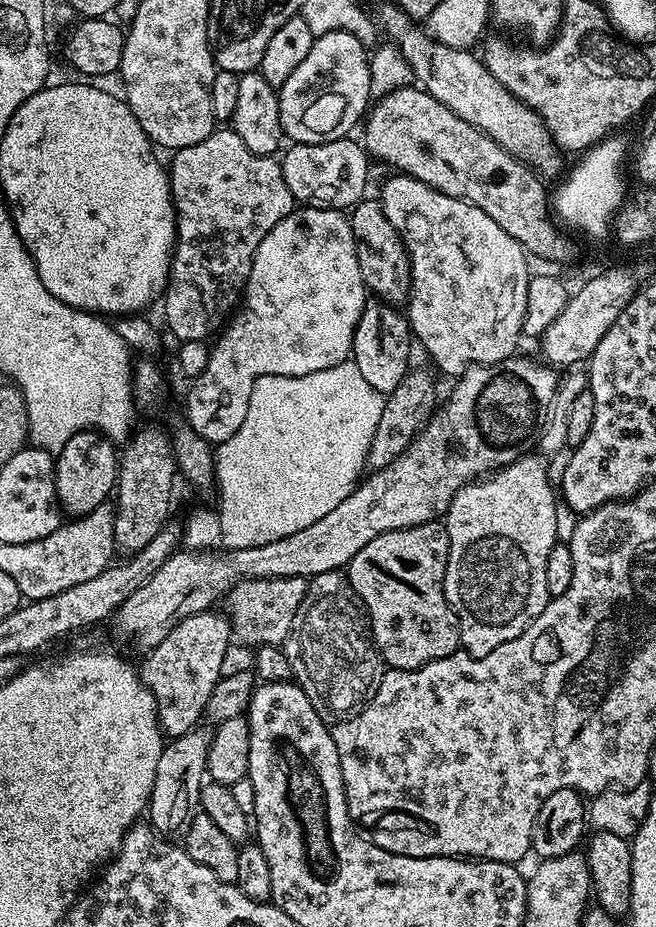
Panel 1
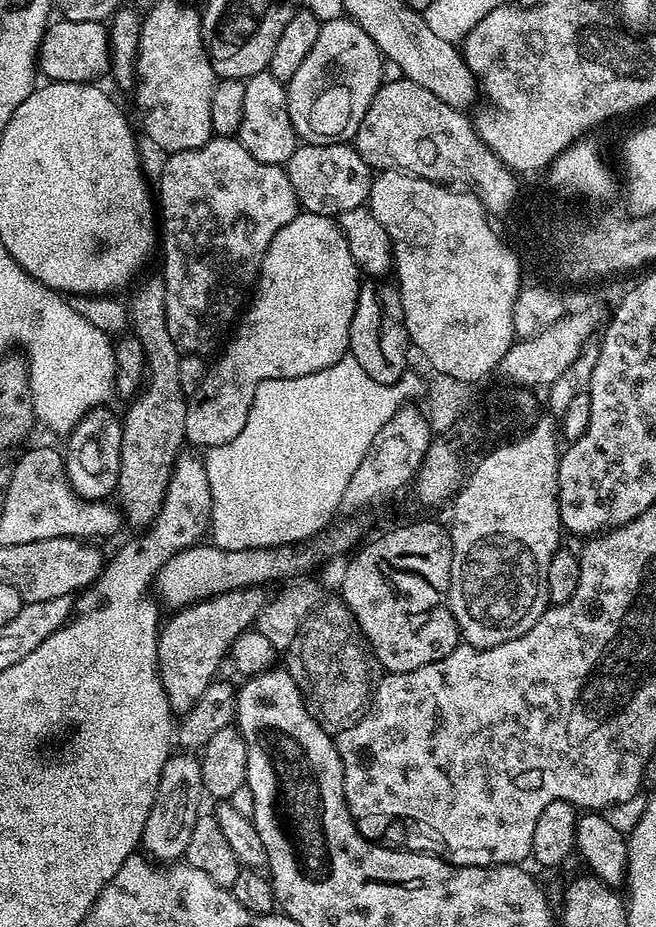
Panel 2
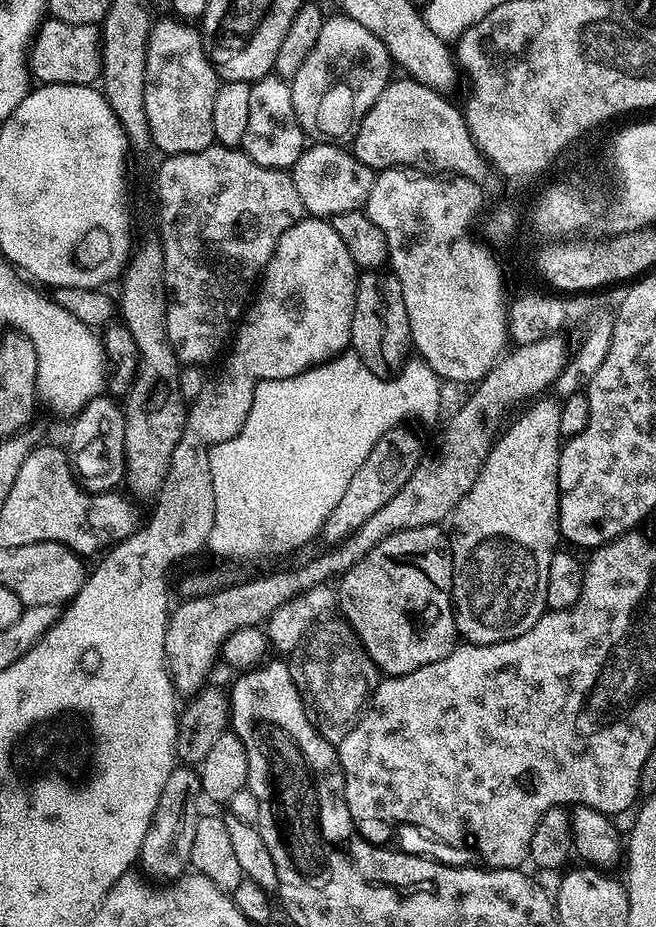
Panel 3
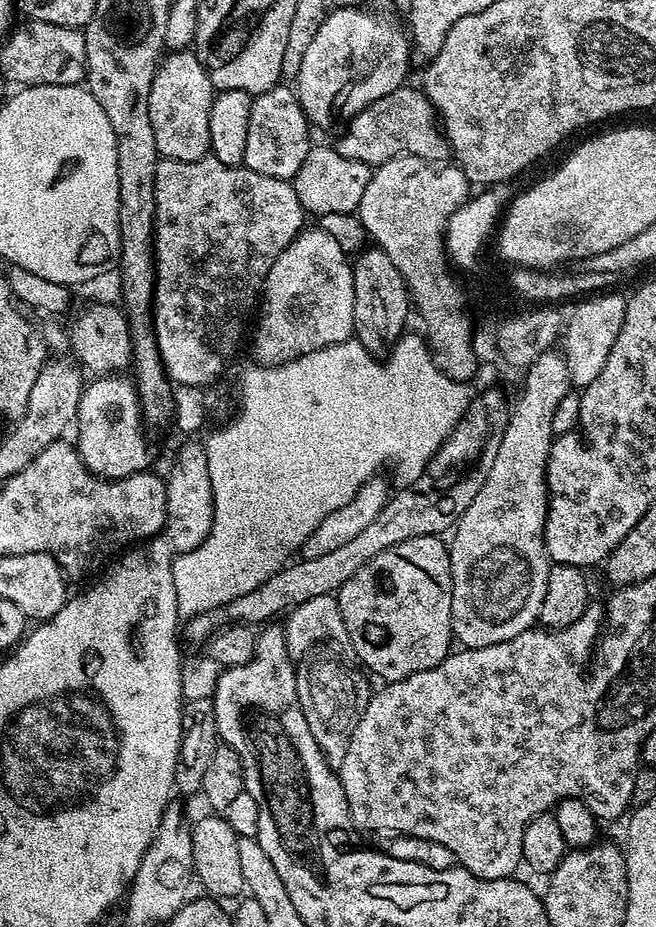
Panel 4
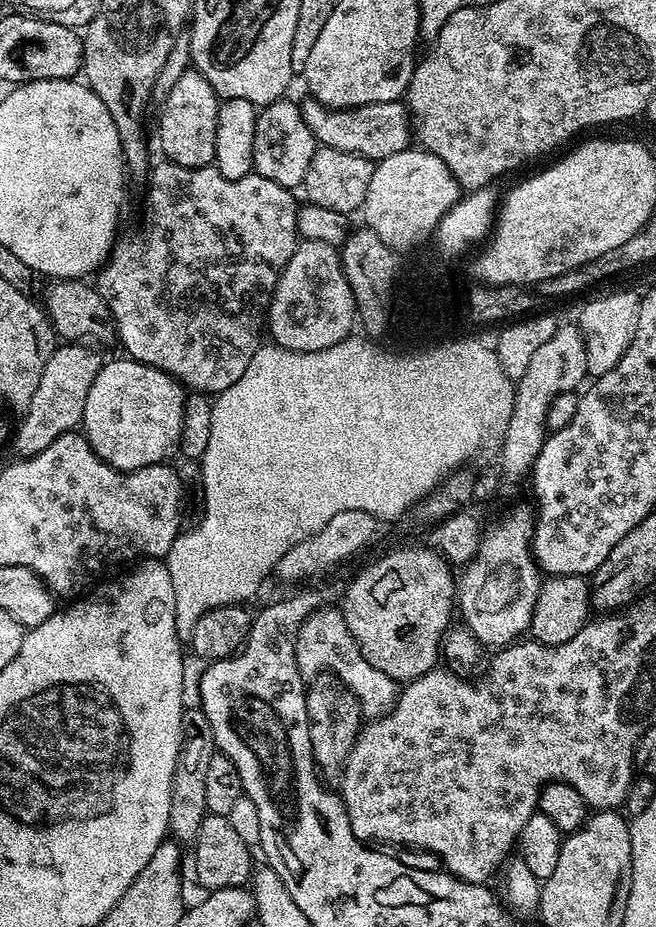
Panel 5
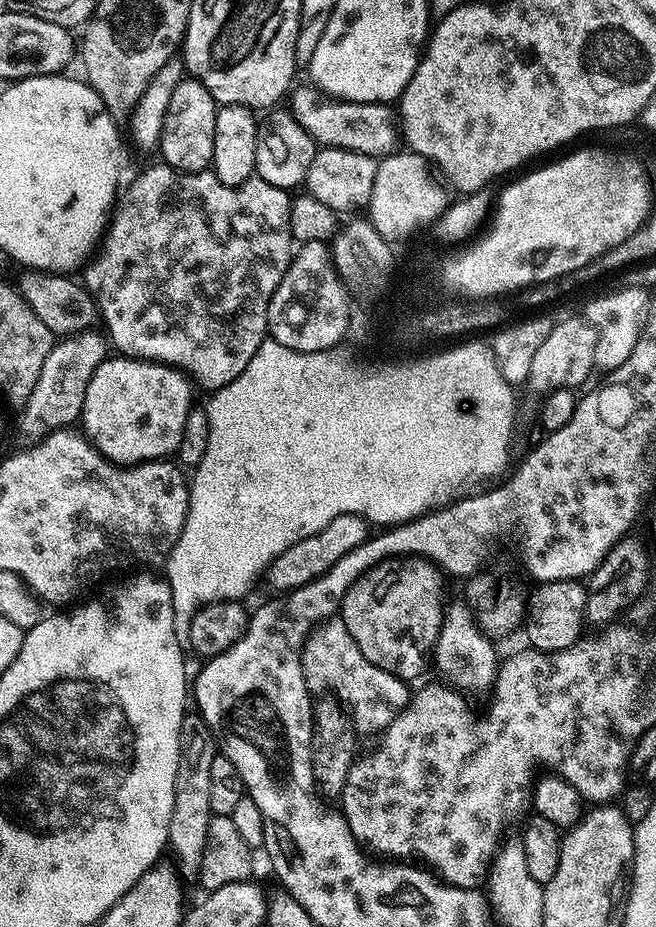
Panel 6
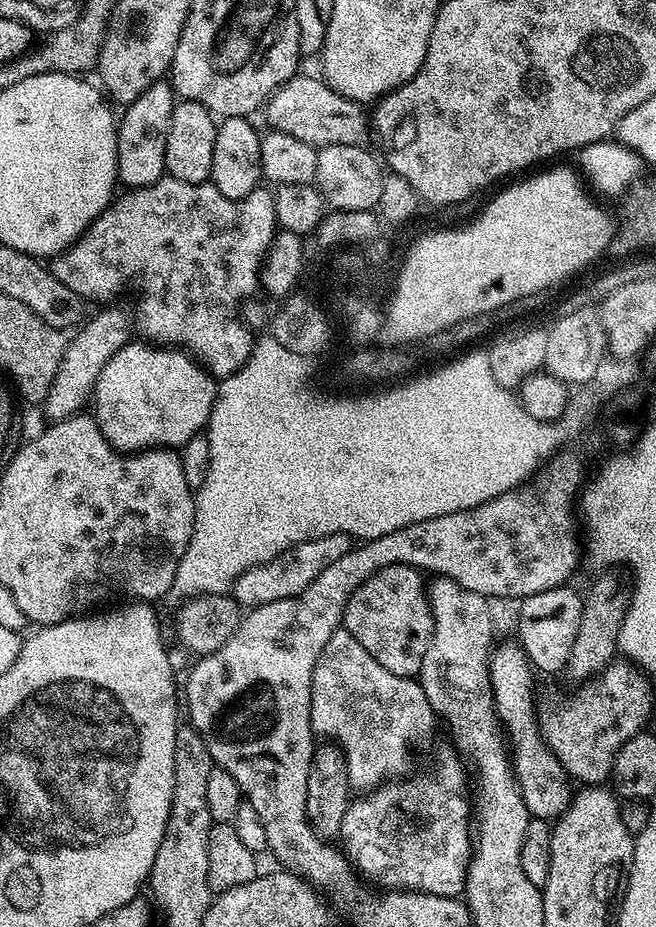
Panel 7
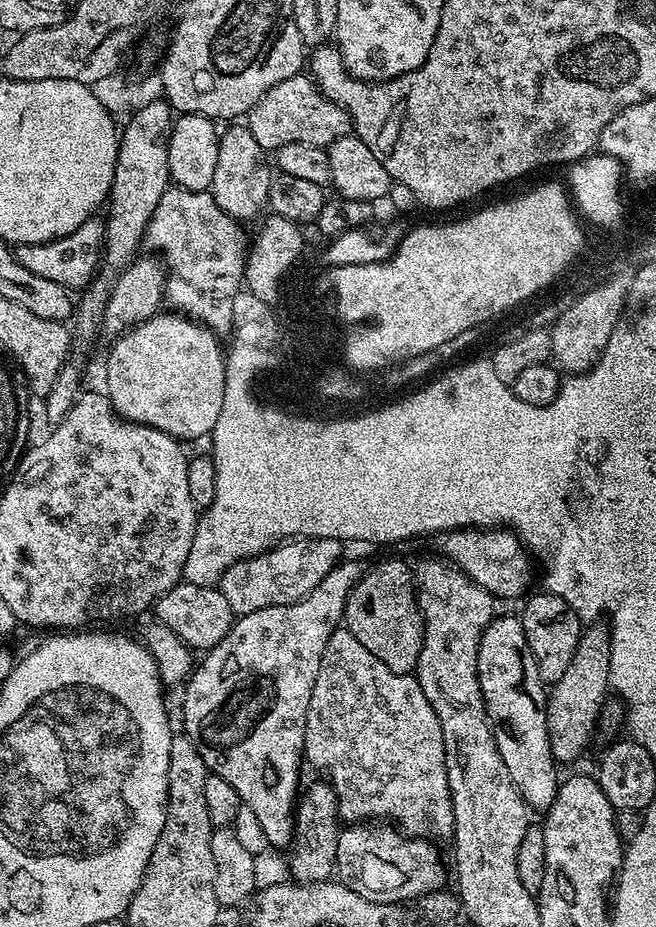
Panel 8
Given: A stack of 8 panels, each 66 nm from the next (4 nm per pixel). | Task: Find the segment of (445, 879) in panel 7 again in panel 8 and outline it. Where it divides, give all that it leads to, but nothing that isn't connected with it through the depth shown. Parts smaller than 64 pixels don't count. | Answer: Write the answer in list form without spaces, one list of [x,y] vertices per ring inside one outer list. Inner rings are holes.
[[[361,822],[341,831],[336,866],[341,877],[352,878],[348,876],[354,875],[360,880],[359,889],[370,902],[399,905],[400,900],[416,900],[419,896],[428,898],[433,892],[439,892],[445,887],[444,864],[440,861],[439,850],[432,844],[435,843],[424,838],[409,838],[395,827],[385,826],[380,822]]]

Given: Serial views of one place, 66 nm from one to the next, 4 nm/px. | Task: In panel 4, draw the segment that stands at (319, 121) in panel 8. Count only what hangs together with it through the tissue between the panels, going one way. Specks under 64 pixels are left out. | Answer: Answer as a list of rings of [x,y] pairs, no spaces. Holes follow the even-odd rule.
[[[401,86],[390,94],[366,106],[357,116],[347,121],[340,141],[334,146],[342,158],[354,158],[369,166],[379,166],[399,156],[417,156],[429,162],[439,161],[439,156],[448,156],[450,149],[438,123],[436,107],[428,101],[419,87]]]

